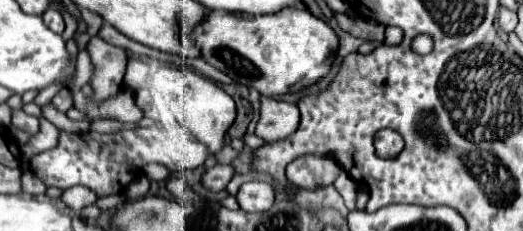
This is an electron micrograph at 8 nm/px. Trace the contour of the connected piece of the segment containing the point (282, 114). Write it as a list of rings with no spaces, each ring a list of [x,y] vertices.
[[[261,96],[261,110],[255,134],[263,140],[283,140],[293,134],[299,126],[299,110],[295,104],[275,100],[271,96]]]

